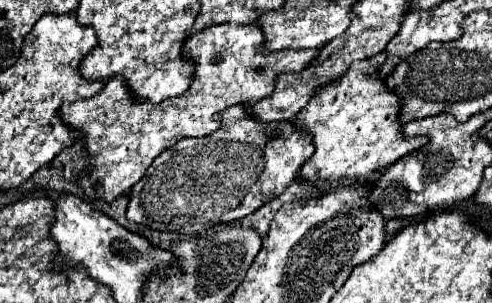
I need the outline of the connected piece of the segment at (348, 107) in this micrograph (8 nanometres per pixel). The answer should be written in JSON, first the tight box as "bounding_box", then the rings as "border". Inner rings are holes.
{"bounding_box":[296,53,428,183],"border":[[[378,53],[364,61],[354,61],[338,83],[322,87],[296,115],[298,127],[306,129],[314,137],[316,145],[316,153],[300,169],[300,177],[304,181],[338,183],[344,177],[366,179],[372,171],[388,167],[400,157],[428,143],[428,137],[410,137],[402,131],[400,111],[404,101],[388,89],[386,79],[372,77],[372,73],[376,73],[384,61],[384,53]]]}

